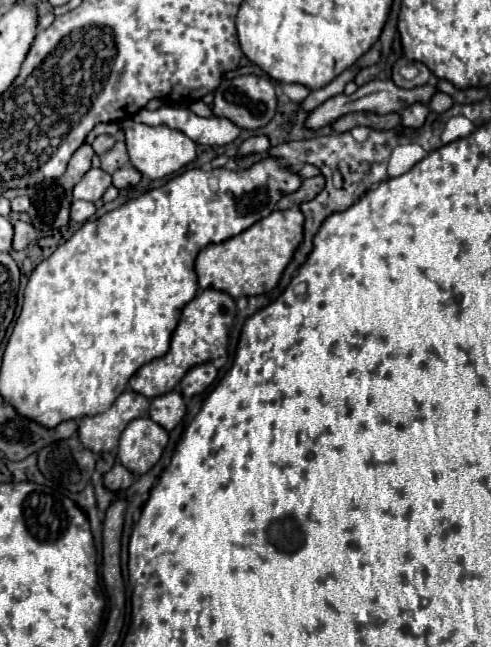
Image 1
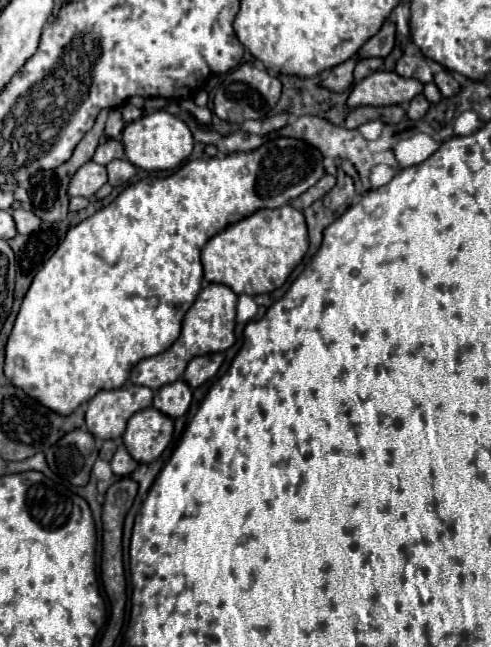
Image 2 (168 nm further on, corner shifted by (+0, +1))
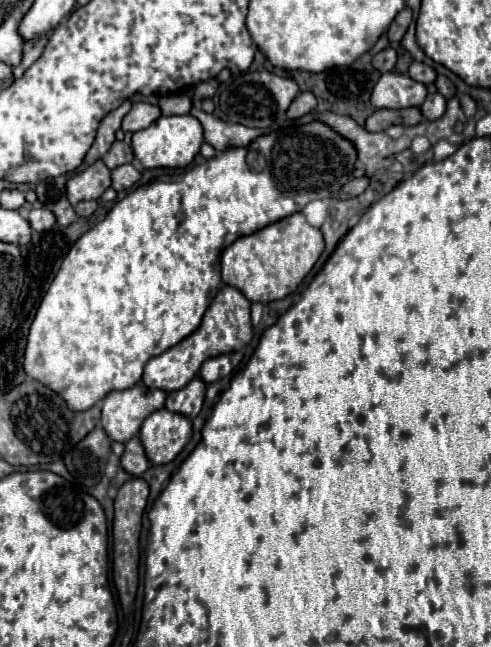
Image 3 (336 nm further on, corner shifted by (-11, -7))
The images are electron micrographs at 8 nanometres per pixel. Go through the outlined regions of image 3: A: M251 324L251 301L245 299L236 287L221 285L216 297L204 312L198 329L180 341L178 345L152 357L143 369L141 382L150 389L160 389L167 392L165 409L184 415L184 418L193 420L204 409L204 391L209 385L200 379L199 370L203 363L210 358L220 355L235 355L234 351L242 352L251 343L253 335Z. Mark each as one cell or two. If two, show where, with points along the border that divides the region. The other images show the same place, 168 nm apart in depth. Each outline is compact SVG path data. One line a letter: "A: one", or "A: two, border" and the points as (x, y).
A: two, border (197, 376), (182, 388), (167, 392)

